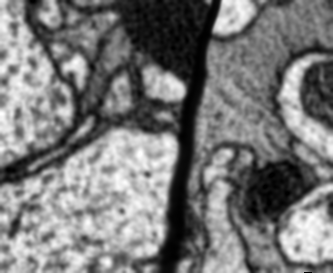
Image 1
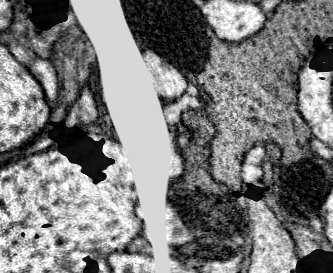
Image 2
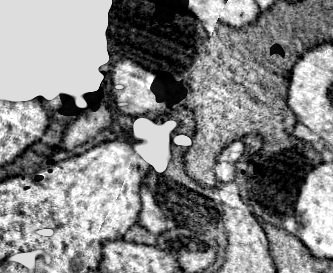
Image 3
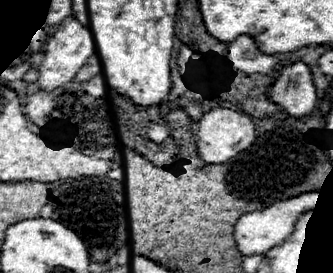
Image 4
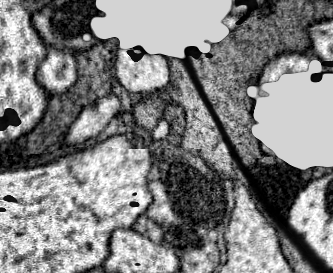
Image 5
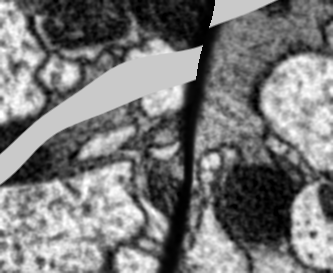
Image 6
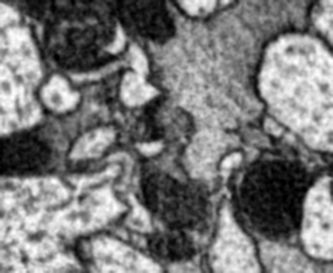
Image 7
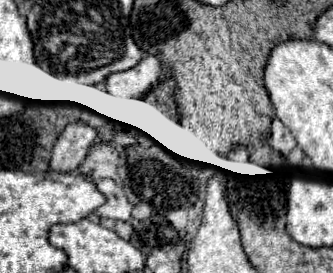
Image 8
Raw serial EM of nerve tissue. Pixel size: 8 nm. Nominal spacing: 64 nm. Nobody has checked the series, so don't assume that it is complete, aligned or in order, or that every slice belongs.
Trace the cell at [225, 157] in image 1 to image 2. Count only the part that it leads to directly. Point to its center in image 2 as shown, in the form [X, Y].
[256, 156]

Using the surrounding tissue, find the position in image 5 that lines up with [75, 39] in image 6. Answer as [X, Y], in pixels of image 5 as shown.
[69, 37]

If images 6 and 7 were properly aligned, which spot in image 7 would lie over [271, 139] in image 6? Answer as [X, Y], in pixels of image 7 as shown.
[272, 125]

